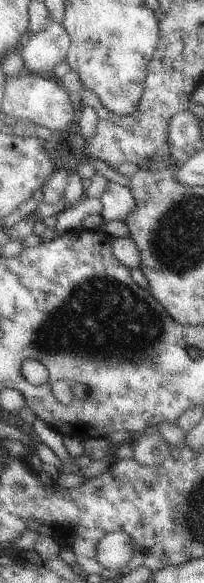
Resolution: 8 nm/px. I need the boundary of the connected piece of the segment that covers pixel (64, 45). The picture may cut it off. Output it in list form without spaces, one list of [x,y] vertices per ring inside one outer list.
[[[53,21],[42,32],[31,34],[26,46],[19,51],[26,71],[34,75],[52,75],[54,68],[64,61],[69,51],[69,36],[62,24]]]

